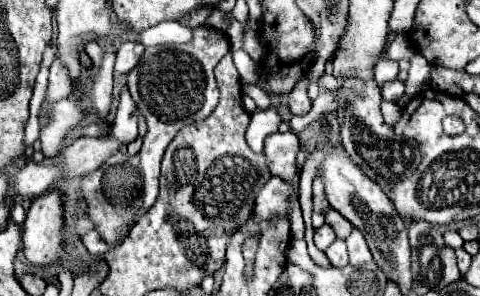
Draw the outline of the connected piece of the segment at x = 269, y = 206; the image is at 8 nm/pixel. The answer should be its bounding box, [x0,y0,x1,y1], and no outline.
[254,177,288,221]

